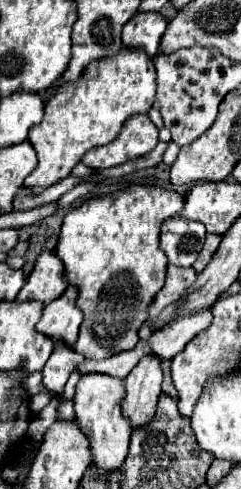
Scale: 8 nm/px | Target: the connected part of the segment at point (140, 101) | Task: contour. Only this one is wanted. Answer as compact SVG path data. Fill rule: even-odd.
M122 48L120 54L112 58L90 62L88 70L80 74L76 82L58 78L46 90L50 98L46 100L44 120L32 126L28 136L38 154L38 166L24 180L24 186L38 194L42 188L56 184L72 172L74 164L80 162L90 148L112 142L130 116L140 112L146 114L156 94L156 68L152 62L154 60L148 58L144 50Z

